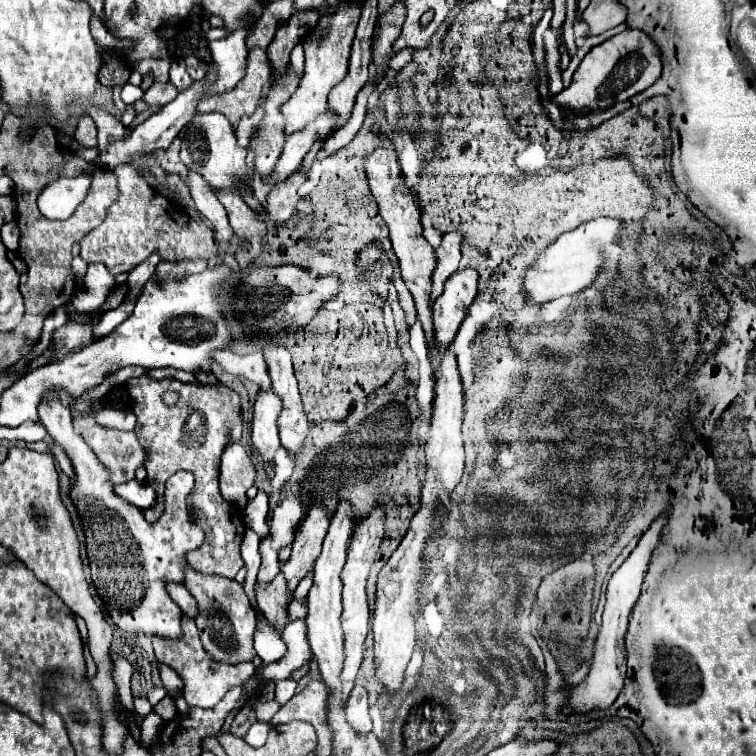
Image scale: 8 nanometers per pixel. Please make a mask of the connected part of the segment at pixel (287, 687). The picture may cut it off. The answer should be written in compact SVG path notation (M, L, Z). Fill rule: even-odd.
M281 680L281 682L277 682L277 688L275 688L275 702L279 704L279 706L285 706L289 700L291 700L291 696L295 694L295 686L297 686L297 682L293 682L293 680Z

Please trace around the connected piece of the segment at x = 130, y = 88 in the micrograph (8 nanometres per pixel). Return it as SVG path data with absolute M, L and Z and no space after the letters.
M125 84L123 86L123 92L121 92L121 100L129 106L133 102L137 102L139 98L143 96L143 90L139 86L133 86L133 84Z

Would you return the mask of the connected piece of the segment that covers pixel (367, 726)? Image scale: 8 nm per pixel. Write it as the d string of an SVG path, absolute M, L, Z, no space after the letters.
M355 686L351 692L351 698L345 708L345 716L349 726L357 734L371 732L371 716L369 716L369 704L367 704L367 690L363 686Z

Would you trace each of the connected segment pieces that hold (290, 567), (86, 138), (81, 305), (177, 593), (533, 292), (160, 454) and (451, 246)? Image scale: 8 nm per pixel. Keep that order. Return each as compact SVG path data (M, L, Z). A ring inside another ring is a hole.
M315 500L305 522L295 534L291 558L285 564L281 564L281 574L285 576L289 588L289 602L293 600L297 584L301 582L301 578L305 578L305 574L313 568L317 556L321 554L321 544L327 528L329 528L327 508L319 500Z
M85 112L79 116L77 130L75 130L75 140L81 146L87 146L87 148L95 148L97 146L97 128L93 124L93 118L89 114L85 114Z
M89 264L89 270L83 280L85 280L87 292L75 294L73 306L77 310L95 312L107 300L107 294L115 288L115 276L103 264Z
M169 582L169 584L167 584L167 592L169 592L169 596L175 600L175 604L183 610L183 614L187 614L187 616L191 616L191 618L197 616L195 600L193 600L193 596L189 594L189 590L187 590L183 584Z
M597 218L573 232L561 234L545 252L535 260L531 268L527 268L523 276L523 294L527 304L543 304L551 302L559 296L571 296L575 292L585 290L595 280L599 266L603 262L603 244L617 244L617 232L621 230L621 222L613 218Z
M139 376L139 378L129 378L125 382L127 392L129 392L129 400L131 400L131 410L137 416L137 424L135 424L135 434L137 438L141 438L141 444L147 452L145 458L145 470L147 470L147 484L157 492L157 500L151 508L143 510L143 516L147 522L155 522L159 518L159 514L163 512L163 486L167 482L167 478L171 474L175 474L177 470L189 470L195 474L195 486L193 492L189 496L189 506L191 506L191 516L193 520L203 528L205 532L205 542L193 550L187 552L185 558L187 562L197 568L197 572L205 572L205 574L217 574L217 576L227 576L227 578L235 578L237 572L243 568L243 558L241 558L240 546L243 540L243 532L245 526L241 522L241 510L235 508L233 504L229 504L227 500L223 500L221 492L219 492L219 460L221 454L225 450L225 446L229 444L229 440L241 440L241 402L237 392L233 392L231 388L219 384L219 386L209 386L209 384L183 384L179 380L167 378L167 380L153 380L149 376ZM169 388L175 388L177 402L175 406L167 406L163 404L163 392L167 392Z
M449 232L443 236L443 242L439 248L435 248L435 256L437 256L437 268L431 276L433 280L433 292L431 292L431 300L435 300L445 286L445 280L457 272L459 268L459 260L461 260L461 232Z

